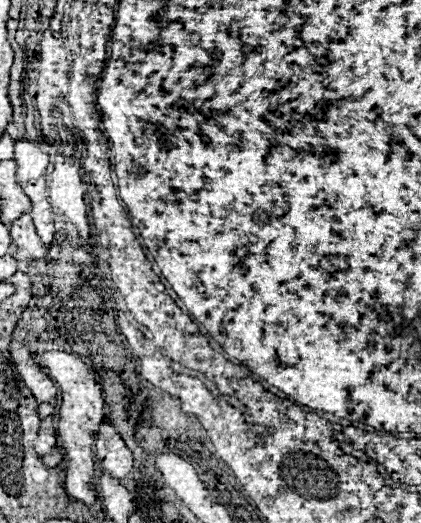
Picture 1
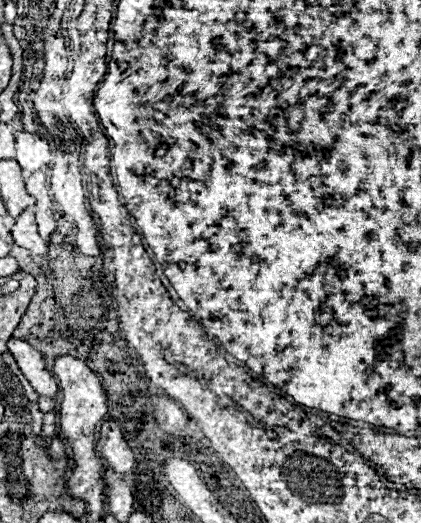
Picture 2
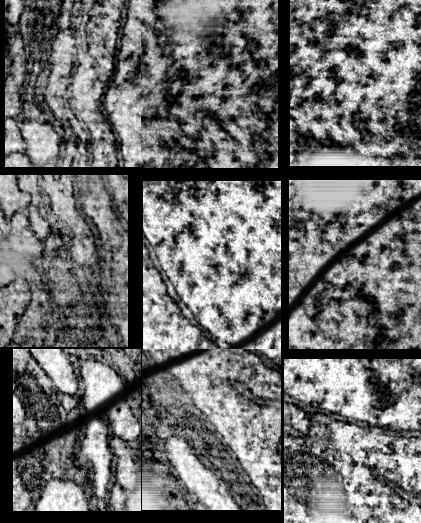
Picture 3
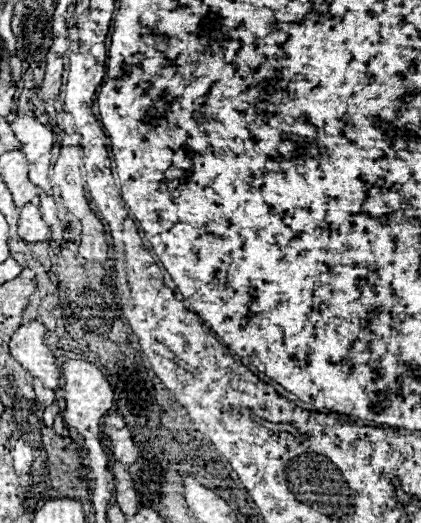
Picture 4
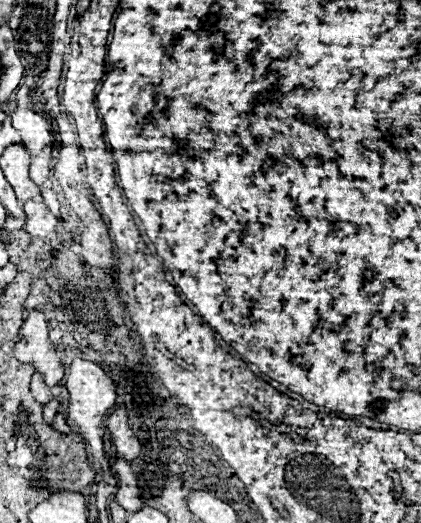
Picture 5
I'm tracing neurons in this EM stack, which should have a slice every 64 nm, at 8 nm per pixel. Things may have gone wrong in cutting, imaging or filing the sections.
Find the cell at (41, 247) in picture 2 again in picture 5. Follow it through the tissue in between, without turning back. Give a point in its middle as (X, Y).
(41, 223)

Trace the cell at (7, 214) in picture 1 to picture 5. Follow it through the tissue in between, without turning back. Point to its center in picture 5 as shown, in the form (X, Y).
(15, 162)

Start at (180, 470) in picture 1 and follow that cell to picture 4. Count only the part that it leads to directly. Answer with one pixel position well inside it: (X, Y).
(204, 503)

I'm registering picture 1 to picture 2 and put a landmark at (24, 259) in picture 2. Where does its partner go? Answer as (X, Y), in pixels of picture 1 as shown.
(24, 259)

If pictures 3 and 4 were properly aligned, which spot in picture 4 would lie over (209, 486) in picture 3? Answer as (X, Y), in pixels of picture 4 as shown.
(215, 511)

